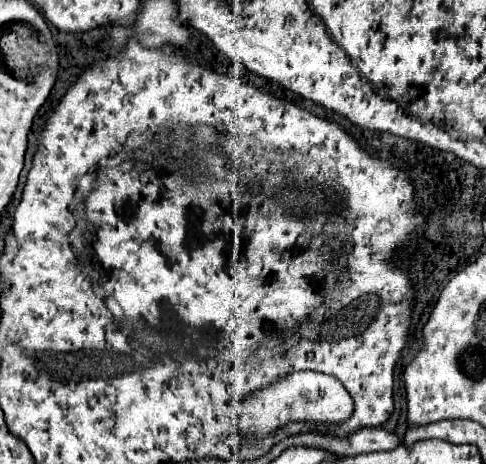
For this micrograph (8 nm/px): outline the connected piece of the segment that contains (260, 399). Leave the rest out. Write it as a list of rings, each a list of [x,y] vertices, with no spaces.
[[[297,370],[273,384],[267,384],[239,402],[233,402],[235,432],[243,440],[263,440],[287,426],[289,422],[321,422],[321,424],[341,424],[353,414],[353,398],[345,386],[335,378],[313,370]]]

